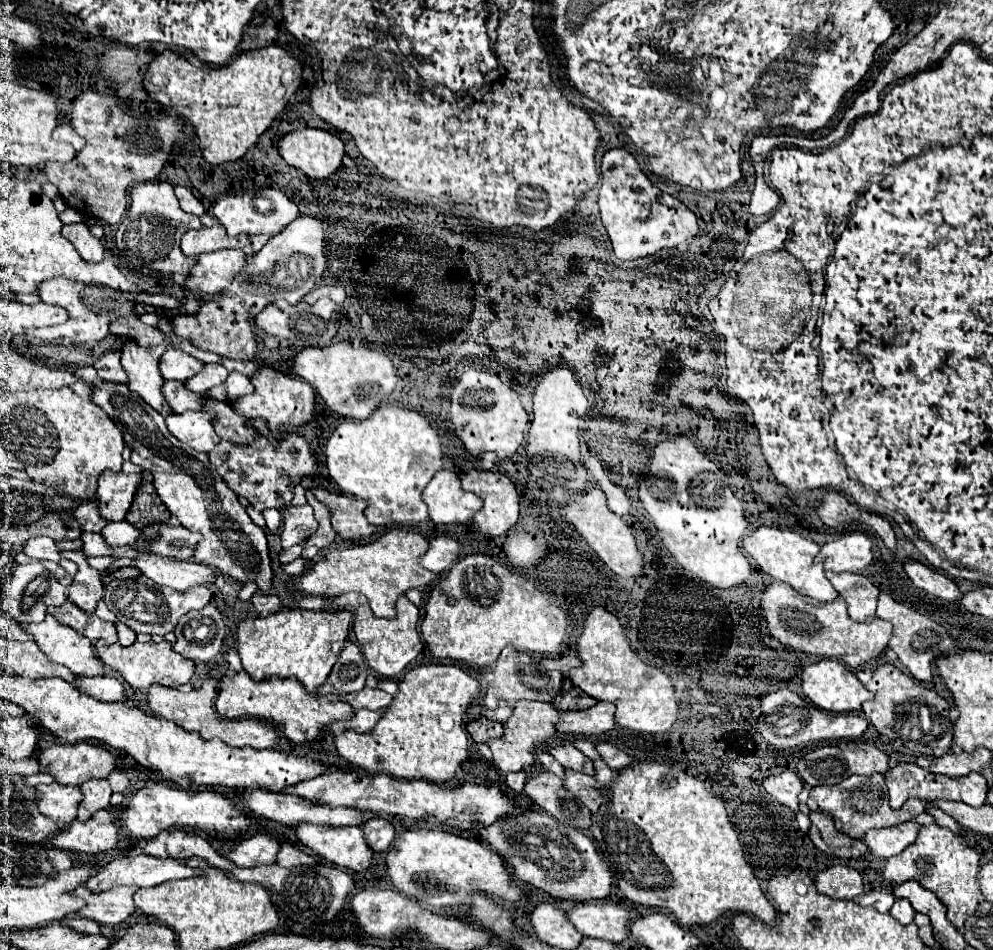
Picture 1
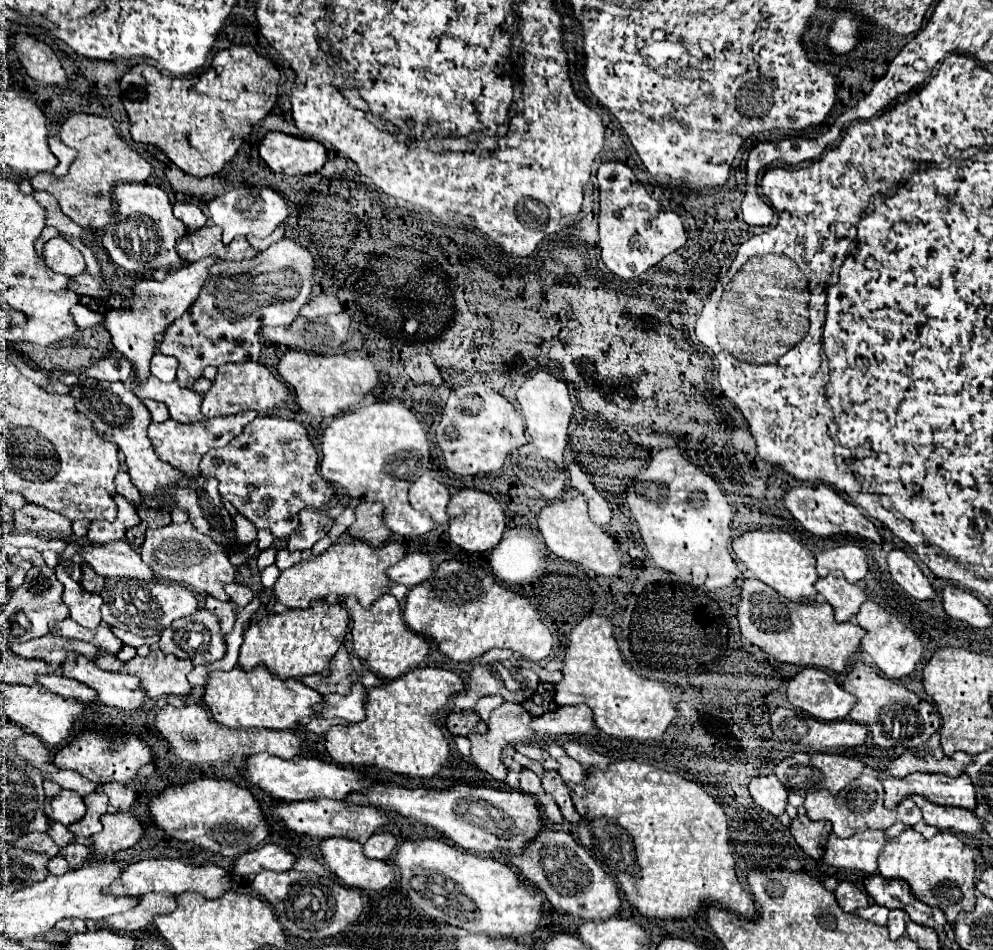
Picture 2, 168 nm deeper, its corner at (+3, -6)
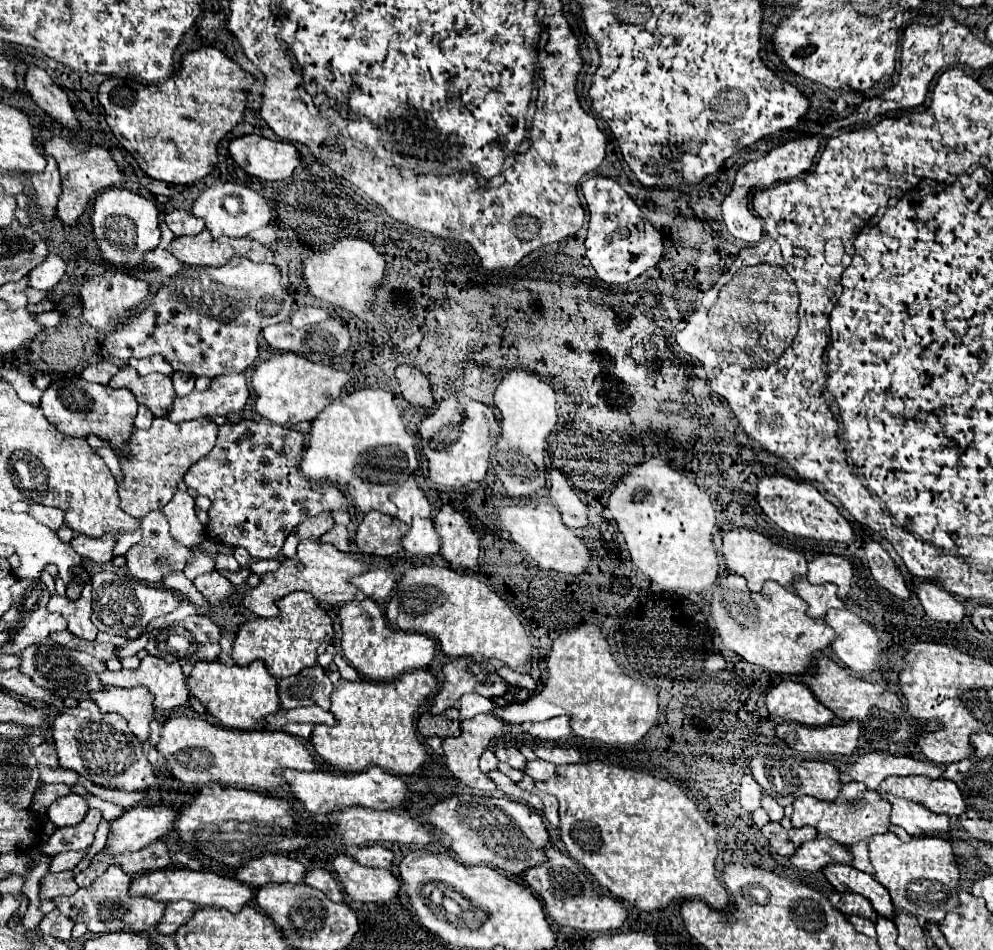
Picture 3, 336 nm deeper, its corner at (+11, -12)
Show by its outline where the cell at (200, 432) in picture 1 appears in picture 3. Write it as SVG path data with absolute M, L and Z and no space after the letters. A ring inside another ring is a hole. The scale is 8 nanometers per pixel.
M154 418L148 430L134 430L128 440L128 460L122 462L122 482L118 484L120 510L134 518L144 518L152 510L160 510L168 504L178 490L178 480L196 464L216 442L218 426L208 418L196 418L188 422L168 422L168 418Z

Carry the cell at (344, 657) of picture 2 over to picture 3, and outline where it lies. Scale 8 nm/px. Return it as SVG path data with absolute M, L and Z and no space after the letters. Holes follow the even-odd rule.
M320 666L304 668L296 676L278 680L280 708L292 710L292 708L318 704L322 710L330 710L332 688L334 684L328 680L326 672Z

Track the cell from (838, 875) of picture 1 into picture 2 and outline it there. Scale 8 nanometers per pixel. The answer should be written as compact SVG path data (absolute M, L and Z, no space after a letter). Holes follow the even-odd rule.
M840 882L834 890L834 896L844 912L854 912L856 908L868 906L868 896L860 892L852 882Z

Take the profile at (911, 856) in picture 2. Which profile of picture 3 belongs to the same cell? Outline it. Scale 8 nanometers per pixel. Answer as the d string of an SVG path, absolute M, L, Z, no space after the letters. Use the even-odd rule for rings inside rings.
M886 832L876 838L870 838L868 850L870 862L876 870L874 878L888 888L892 904L896 908L908 910L910 914L924 918L926 922L938 924L948 910L954 910L960 904L956 894L960 870L956 866L954 852L948 840L938 836L918 836L906 844L894 834Z

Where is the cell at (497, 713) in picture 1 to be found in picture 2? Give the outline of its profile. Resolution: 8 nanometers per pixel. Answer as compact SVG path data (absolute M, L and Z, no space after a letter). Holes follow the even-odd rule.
M484 696L484 698L476 704L476 712L478 712L478 714L480 714L480 718L486 722L486 720L490 718L492 710L494 710L494 708L498 708L502 702L504 702L504 698L502 698L502 696Z

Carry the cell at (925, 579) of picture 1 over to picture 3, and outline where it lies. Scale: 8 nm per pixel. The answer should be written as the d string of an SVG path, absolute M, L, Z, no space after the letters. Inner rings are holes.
M866 542L864 554L868 558L868 568L870 568L874 580L882 588L892 592L896 598L902 598L902 600L910 598L910 590L906 588L900 570L896 568L896 564L888 556L888 552L878 542Z

